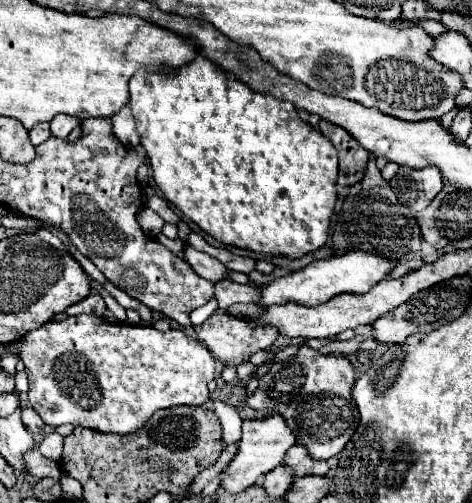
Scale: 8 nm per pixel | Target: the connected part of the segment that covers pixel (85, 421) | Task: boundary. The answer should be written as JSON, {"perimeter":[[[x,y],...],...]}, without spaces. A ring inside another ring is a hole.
{"perimeter":[[[94,314],[70,316],[64,322],[48,322],[20,340],[20,358],[30,380],[28,400],[44,424],[72,424],[98,432],[136,432],[148,416],[160,408],[202,406],[210,400],[208,382],[214,380],[214,358],[204,344],[182,330],[158,332],[154,326],[110,324]]]}

